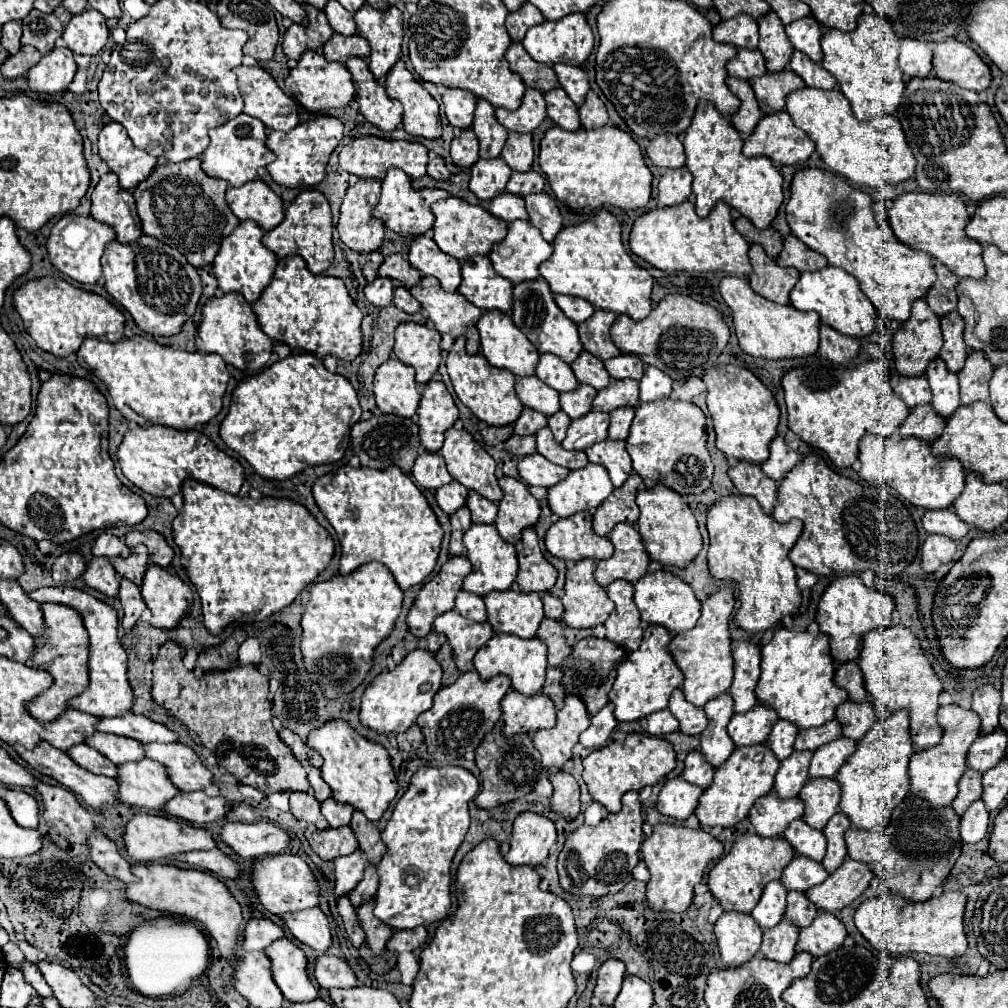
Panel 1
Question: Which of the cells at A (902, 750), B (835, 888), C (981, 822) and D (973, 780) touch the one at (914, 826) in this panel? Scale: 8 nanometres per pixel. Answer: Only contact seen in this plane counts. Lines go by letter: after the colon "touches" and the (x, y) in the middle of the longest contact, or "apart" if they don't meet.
A: touches (899, 804)
B: touches (864, 862)
C: touches (959, 830)
D: touches (955, 811)

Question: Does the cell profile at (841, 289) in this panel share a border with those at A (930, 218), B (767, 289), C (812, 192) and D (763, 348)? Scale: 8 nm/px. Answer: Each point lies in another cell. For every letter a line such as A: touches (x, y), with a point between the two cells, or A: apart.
A: apart
B: touches (792, 287)
C: touches (859, 286)
D: touches (807, 310)

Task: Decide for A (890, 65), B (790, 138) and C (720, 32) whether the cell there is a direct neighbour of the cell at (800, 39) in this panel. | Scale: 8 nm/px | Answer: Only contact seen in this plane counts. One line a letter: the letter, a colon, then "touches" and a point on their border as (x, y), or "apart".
A: touches (821, 49)
B: apart
C: apart

